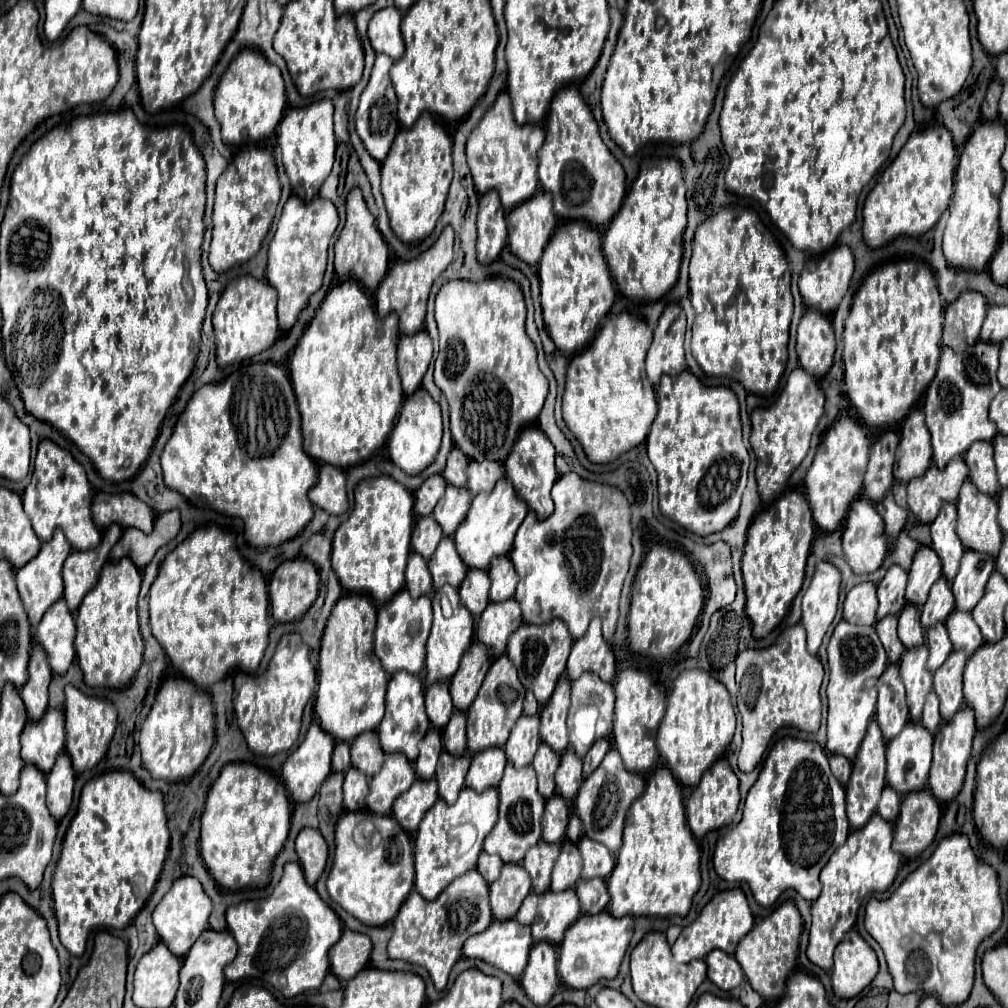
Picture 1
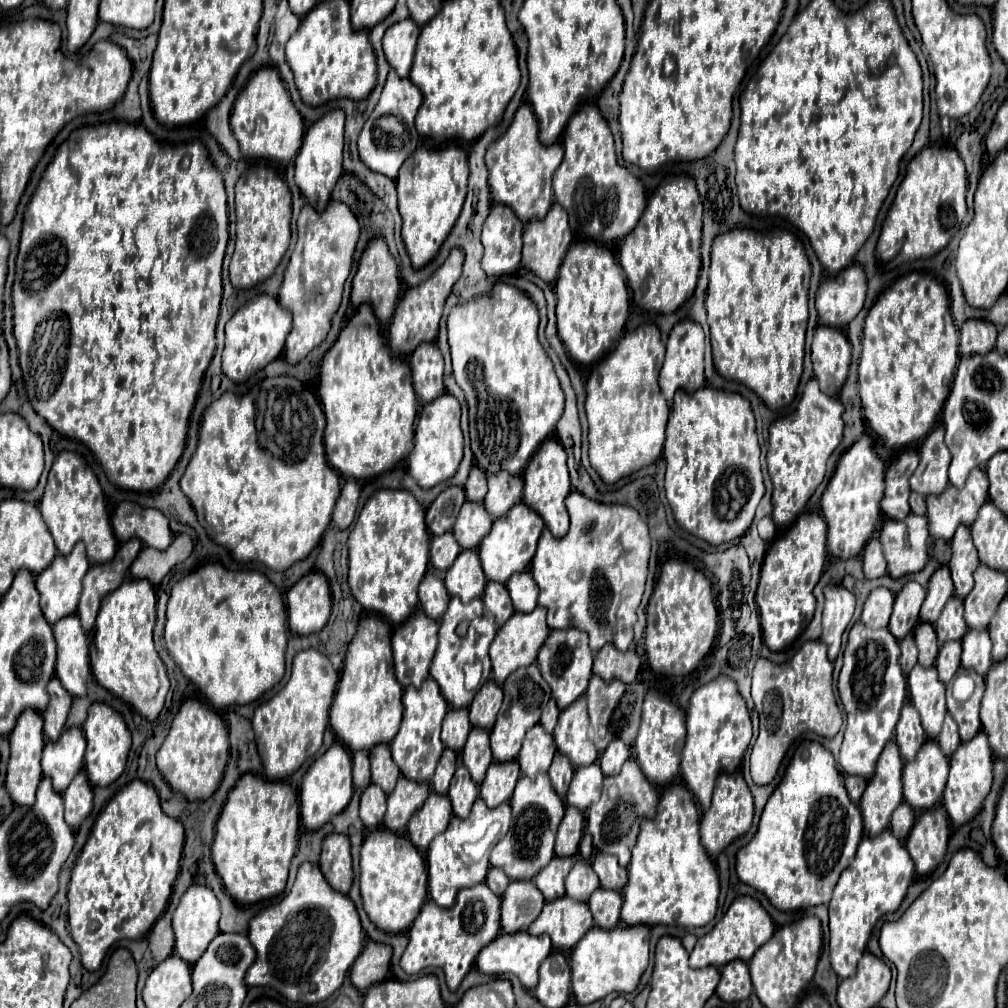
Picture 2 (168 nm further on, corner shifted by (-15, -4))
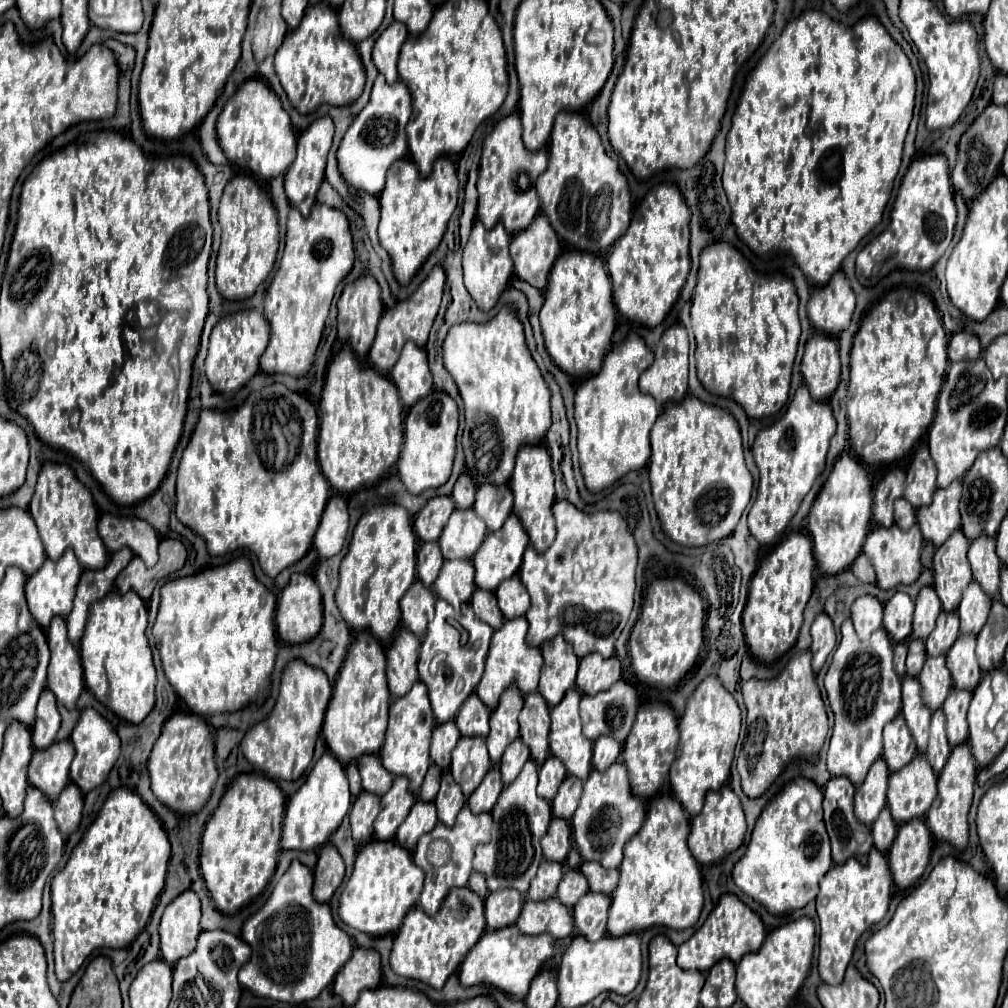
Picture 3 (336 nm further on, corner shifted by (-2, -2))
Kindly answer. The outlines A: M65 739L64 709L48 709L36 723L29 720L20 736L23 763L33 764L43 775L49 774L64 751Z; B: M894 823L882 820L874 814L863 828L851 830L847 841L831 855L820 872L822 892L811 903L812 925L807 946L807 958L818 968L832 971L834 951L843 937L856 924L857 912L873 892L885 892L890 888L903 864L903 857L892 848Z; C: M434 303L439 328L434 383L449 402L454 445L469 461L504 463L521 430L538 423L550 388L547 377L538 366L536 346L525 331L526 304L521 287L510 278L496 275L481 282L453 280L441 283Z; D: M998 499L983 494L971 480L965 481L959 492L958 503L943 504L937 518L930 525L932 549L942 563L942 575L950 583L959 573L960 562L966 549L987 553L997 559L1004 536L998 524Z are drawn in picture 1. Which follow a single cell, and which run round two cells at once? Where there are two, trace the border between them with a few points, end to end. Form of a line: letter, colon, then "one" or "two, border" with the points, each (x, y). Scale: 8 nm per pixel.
A: one
B: one
C: one
D: two, border (956, 503), (955, 531), (965, 549)

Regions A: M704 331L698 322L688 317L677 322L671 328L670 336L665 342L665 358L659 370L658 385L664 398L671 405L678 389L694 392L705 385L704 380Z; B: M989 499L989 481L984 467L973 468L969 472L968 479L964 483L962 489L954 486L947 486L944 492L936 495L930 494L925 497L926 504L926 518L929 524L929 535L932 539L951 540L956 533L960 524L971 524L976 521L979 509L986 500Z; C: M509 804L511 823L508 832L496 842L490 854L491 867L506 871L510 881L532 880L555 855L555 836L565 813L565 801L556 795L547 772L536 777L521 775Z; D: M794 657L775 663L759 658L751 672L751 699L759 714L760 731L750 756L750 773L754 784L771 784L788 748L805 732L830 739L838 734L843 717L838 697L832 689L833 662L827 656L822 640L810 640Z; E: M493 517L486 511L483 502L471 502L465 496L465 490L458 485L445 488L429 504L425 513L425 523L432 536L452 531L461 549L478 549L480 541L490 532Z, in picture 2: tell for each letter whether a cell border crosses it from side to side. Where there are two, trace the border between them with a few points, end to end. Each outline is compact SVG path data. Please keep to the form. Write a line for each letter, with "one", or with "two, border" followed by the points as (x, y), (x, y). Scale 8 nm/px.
A: one
B: one
C: one
D: one
E: two, border (467, 500), (455, 517), (452, 530)

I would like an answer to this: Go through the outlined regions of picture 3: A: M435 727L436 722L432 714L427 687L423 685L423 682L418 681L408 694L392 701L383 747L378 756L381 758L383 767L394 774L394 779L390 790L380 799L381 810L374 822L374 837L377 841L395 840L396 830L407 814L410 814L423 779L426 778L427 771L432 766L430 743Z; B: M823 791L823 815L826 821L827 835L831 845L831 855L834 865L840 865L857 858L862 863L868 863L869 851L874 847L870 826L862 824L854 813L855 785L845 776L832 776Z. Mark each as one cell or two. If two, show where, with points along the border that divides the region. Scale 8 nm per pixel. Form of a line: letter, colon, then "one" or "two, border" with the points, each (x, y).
A: two, border (394, 777), (396, 775), (404, 776), (408, 781), (407, 787), (416, 796)
B: one

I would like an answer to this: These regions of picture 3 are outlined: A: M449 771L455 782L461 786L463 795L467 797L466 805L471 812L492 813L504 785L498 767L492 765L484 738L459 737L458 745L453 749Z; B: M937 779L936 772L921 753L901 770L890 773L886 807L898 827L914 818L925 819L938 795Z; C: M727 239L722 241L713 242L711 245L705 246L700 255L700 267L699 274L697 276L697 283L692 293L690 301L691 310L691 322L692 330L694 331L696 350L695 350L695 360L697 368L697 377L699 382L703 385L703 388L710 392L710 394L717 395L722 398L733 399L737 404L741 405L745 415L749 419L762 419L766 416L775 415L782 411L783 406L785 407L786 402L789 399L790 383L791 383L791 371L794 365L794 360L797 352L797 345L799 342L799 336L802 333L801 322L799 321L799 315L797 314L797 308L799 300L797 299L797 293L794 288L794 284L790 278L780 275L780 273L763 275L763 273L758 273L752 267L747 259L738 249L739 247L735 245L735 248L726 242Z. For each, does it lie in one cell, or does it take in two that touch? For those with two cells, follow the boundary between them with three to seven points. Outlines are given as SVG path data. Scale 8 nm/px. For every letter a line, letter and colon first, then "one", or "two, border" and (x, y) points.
A: two, border (495, 766), (482, 778), (468, 797)
B: one
C: one

